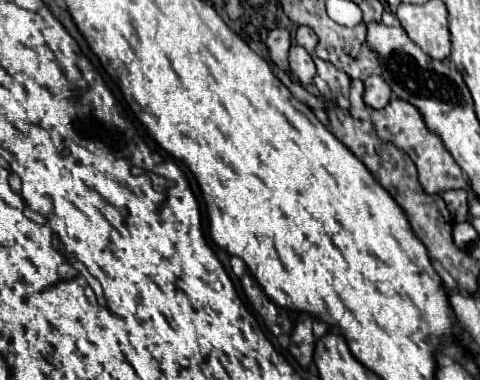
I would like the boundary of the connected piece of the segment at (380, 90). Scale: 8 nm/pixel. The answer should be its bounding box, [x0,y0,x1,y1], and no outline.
[364,75,392,109]

